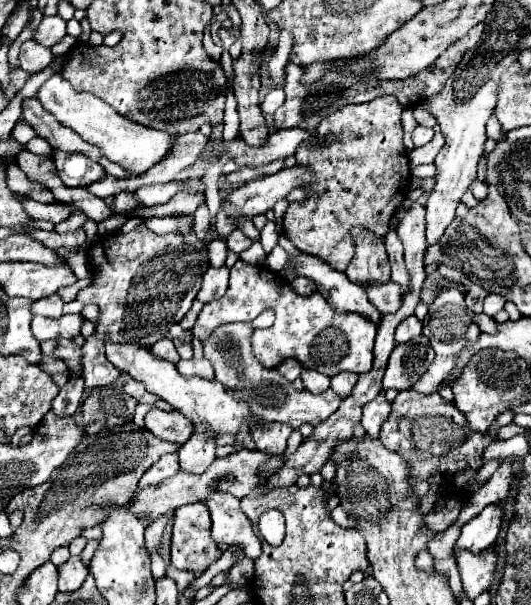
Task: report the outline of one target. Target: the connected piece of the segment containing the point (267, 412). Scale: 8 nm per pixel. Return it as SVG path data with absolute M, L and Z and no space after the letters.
M244 323L220 325L218 329L214 329L214 333L208 337L208 341L202 341L204 357L214 363L212 367L216 373L216 381L220 381L226 389L236 389L238 391L236 397L240 397L240 401L248 401L252 413L256 413L256 417L260 417L264 421L276 421L282 425L300 427L304 423L318 425L326 417L330 417L338 409L340 397L332 389L328 389L320 395L312 395L308 391L298 393L292 387L292 383L286 381L276 369L268 369L268 367L256 363L256 357L252 353L252 345L250 345L252 327L254 325L244 325Z

